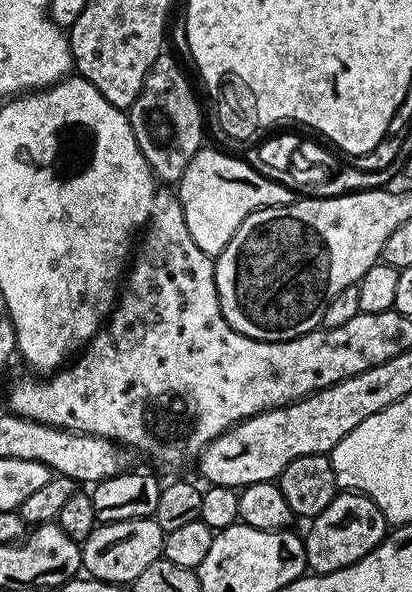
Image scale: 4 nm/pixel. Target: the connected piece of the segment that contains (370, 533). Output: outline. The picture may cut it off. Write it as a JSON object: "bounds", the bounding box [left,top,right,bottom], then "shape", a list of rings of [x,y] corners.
{"bounds":[305,492,389,574],"shape":[[[339,492],[317,517],[310,519],[311,526],[305,533],[305,552],[308,567],[316,574],[337,572],[349,564],[357,564],[377,544],[381,544],[389,533],[389,523],[385,516],[364,494]]]}

